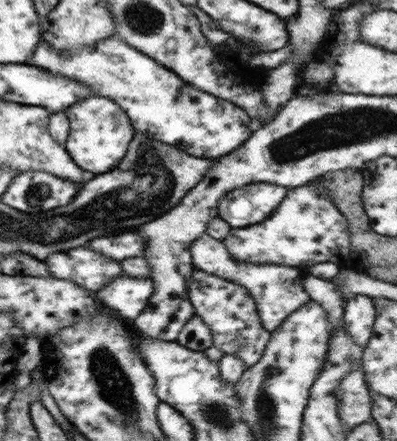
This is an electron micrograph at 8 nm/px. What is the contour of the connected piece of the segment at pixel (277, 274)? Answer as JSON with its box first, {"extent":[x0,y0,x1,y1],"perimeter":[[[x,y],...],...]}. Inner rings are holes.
{"extent":[189,232,310,332],"perimeter":[[[206,232],[191,242],[189,252],[194,267],[247,288],[248,294],[256,302],[262,325],[269,332],[277,329],[291,313],[310,301],[304,290],[304,277],[308,274],[303,268],[279,264],[245,264],[241,260],[234,260],[228,253],[224,241],[217,240]]]}

